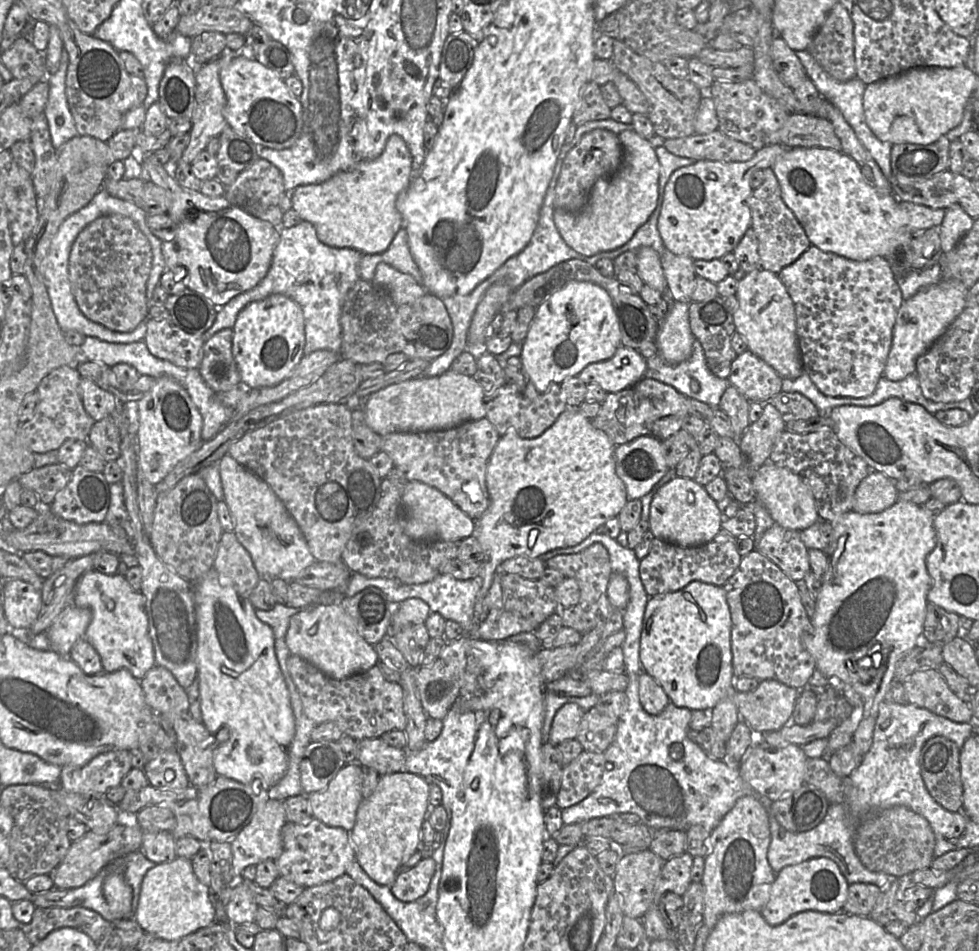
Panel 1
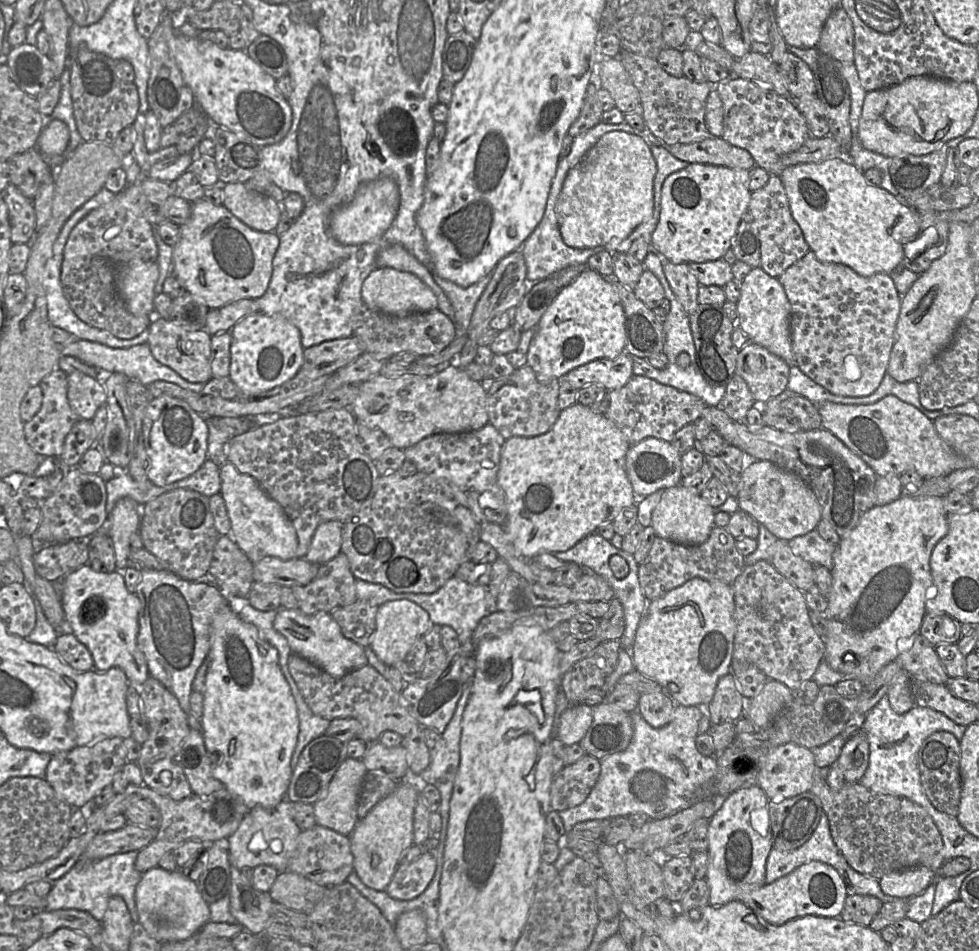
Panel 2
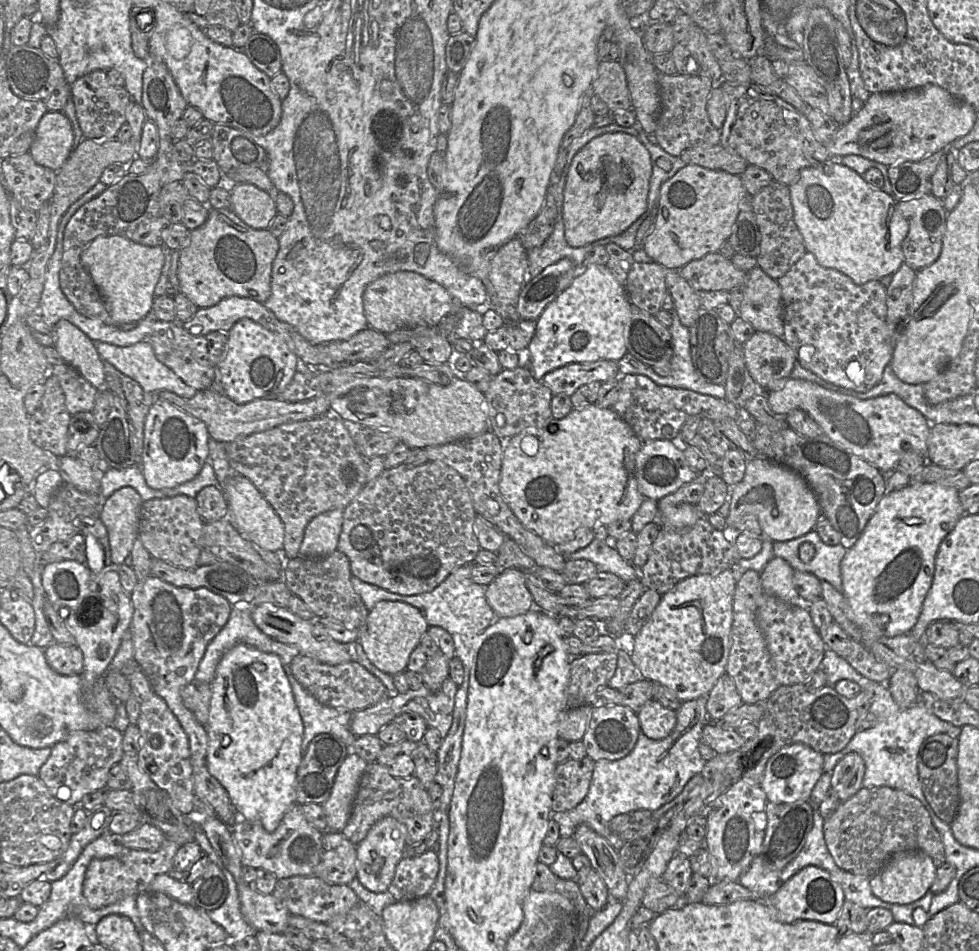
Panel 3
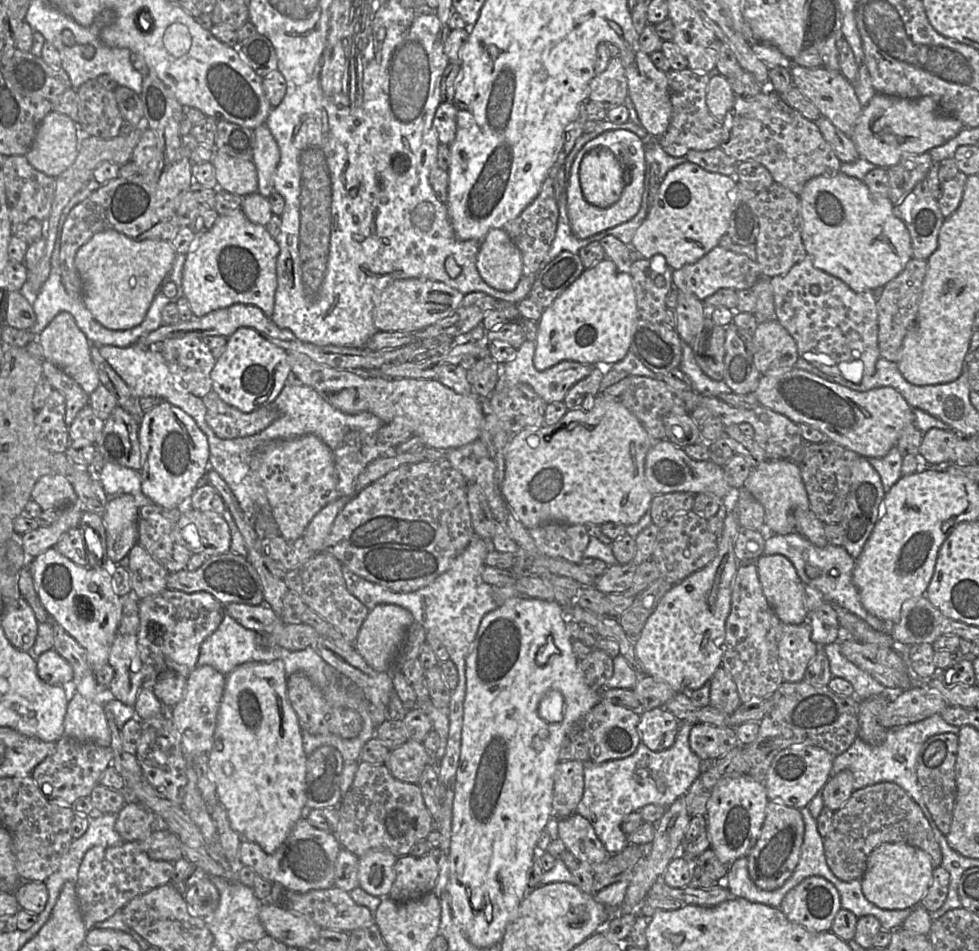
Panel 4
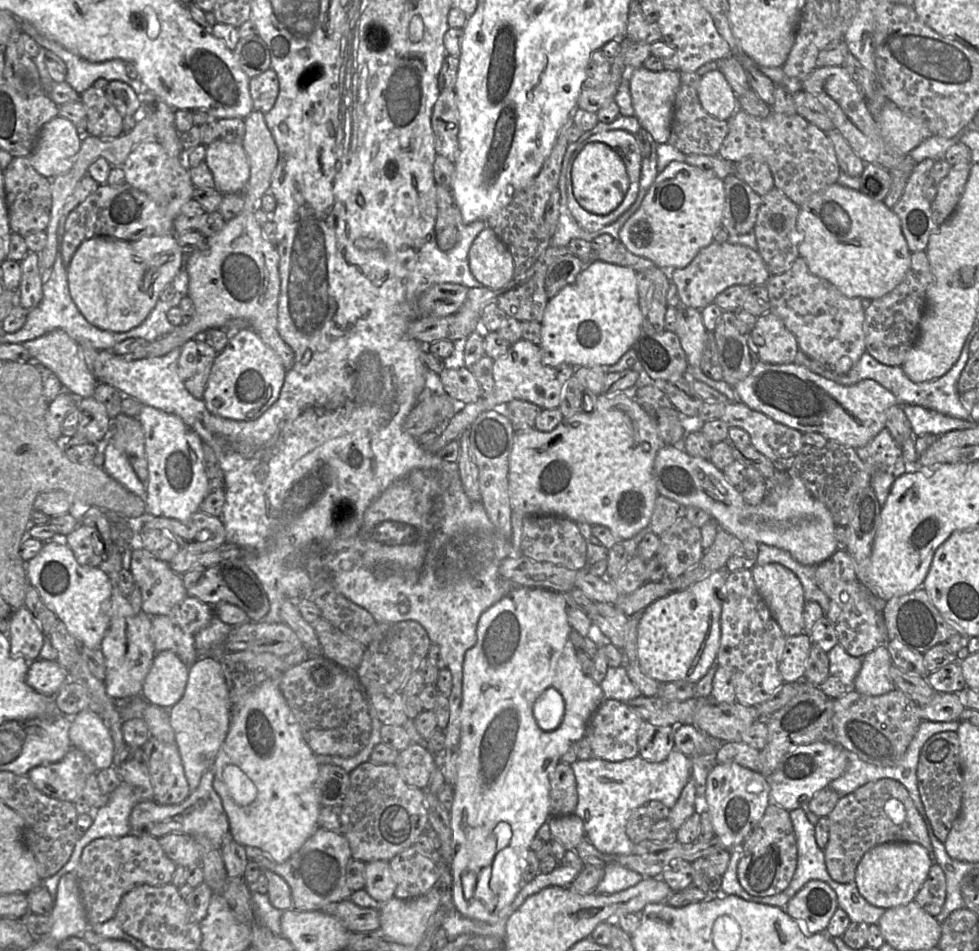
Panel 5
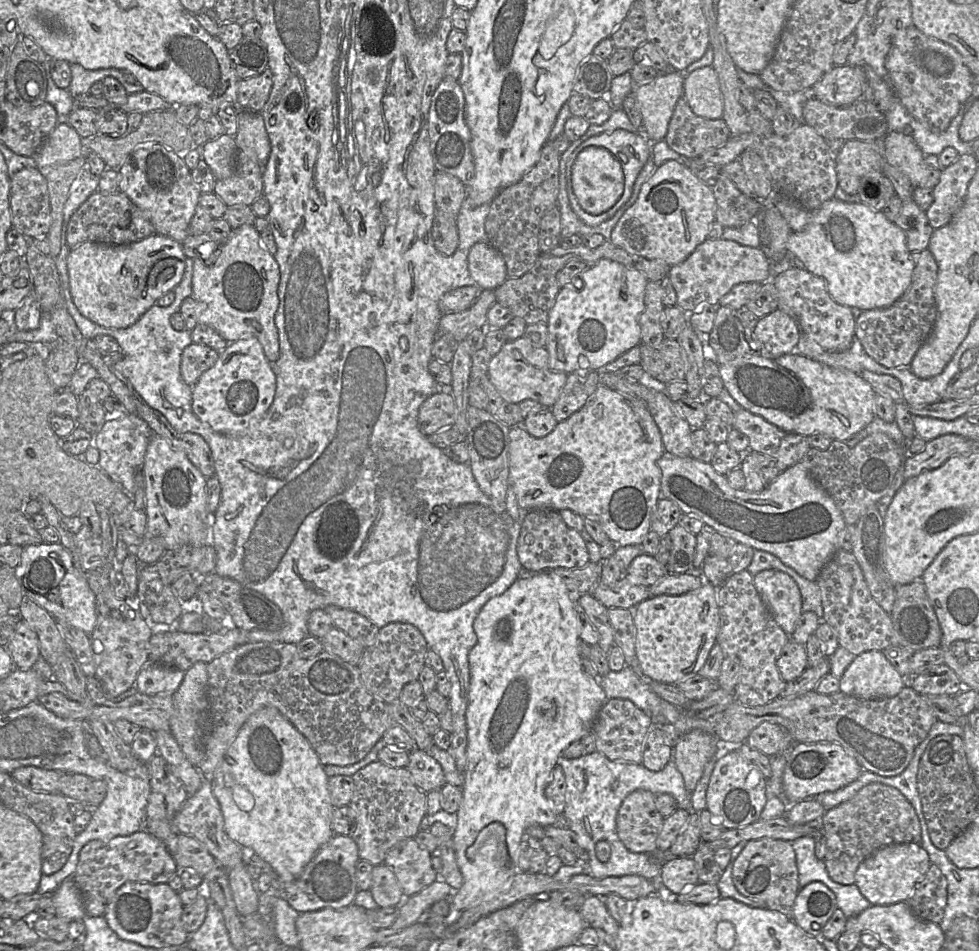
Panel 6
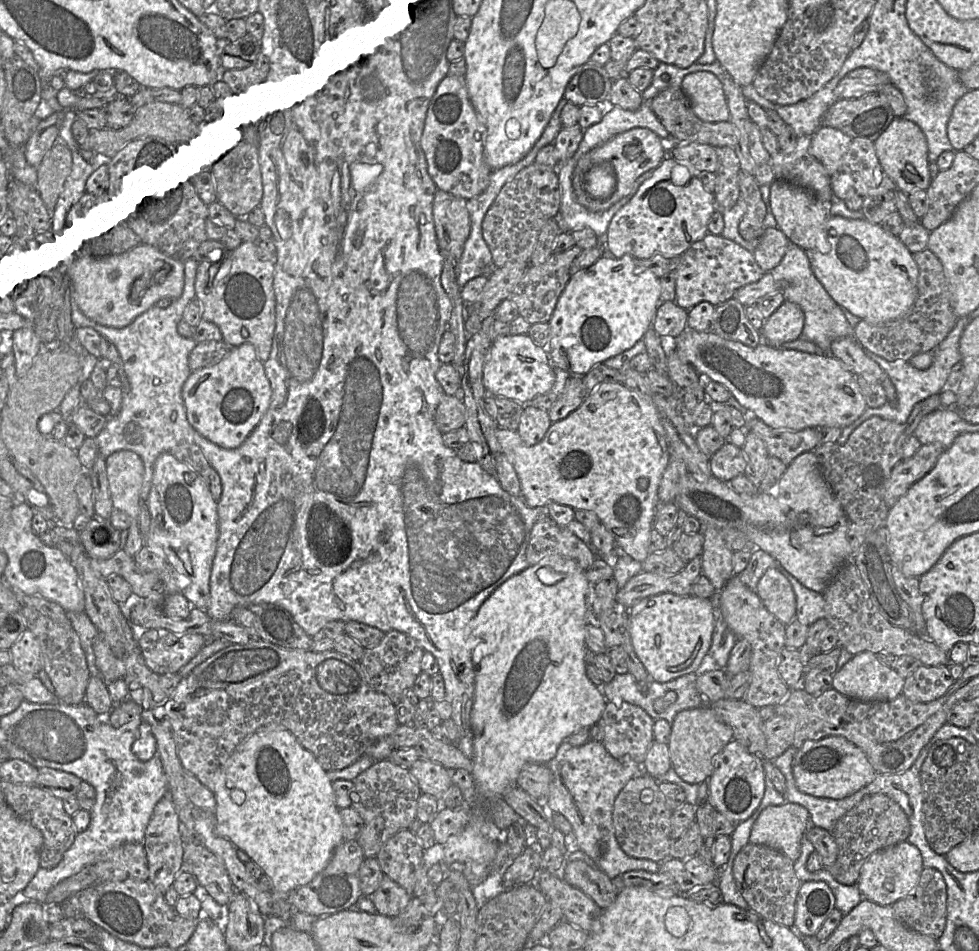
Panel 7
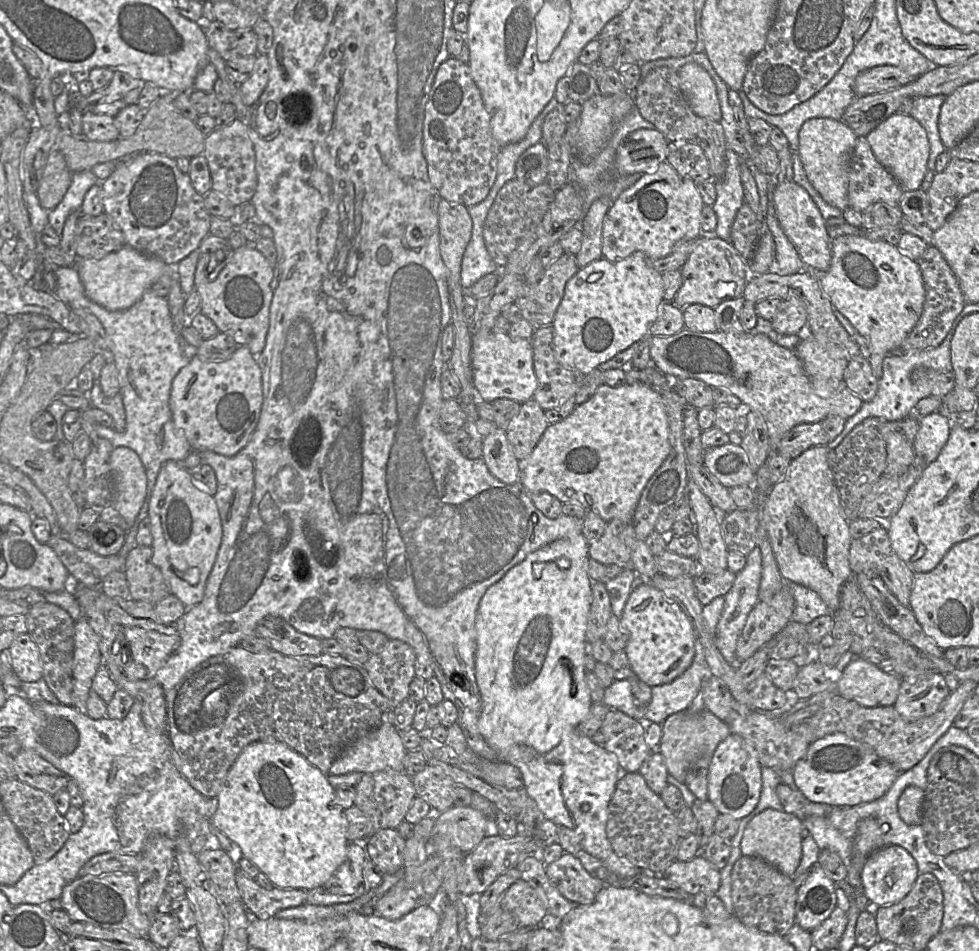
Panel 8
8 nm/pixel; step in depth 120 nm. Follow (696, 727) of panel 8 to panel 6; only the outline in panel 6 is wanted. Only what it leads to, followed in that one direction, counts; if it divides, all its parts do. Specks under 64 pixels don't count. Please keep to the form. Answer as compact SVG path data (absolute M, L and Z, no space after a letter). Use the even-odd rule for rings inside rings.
M700 729L681 735L673 747L673 761L681 772L686 789L692 793L703 775L706 764L723 751L723 744Z

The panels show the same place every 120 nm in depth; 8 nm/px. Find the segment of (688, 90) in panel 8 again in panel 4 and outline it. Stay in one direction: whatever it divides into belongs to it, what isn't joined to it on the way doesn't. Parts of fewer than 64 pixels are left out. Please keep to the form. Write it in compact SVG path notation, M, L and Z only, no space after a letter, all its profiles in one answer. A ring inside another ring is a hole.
M718 73L712 74L706 92L706 104L711 115L716 120L724 122L735 99L736 96L728 79Z

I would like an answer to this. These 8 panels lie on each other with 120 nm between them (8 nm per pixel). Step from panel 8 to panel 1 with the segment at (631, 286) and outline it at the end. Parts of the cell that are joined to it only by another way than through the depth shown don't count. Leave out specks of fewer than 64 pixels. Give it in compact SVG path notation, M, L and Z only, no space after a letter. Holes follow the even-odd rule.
M570 281L537 306L523 342L522 370L537 391L545 393L551 383L561 384L589 364L612 358L621 344L619 318L608 292L591 282Z

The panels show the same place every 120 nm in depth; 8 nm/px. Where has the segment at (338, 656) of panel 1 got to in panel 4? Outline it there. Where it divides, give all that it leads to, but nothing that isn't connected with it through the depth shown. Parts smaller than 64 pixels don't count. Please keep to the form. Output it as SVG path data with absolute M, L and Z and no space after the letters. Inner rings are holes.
M265 600L257 606L241 603L230 603L224 606L226 614L246 629L254 630L259 634L271 633L284 624Z

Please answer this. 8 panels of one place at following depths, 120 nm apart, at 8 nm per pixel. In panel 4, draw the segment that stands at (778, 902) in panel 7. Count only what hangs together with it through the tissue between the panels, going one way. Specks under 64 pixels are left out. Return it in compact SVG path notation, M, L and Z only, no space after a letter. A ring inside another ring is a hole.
M769 801L760 835L746 856L750 879L759 889L773 891L791 877L800 859L804 833L805 824L799 809Z

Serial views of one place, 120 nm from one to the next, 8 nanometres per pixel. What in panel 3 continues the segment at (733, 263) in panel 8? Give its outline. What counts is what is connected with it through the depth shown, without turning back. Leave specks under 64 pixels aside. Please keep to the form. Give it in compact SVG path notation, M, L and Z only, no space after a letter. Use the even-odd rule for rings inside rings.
M719 252L691 261L678 272L697 292L731 292L745 284L748 274L738 269L731 259L723 257Z

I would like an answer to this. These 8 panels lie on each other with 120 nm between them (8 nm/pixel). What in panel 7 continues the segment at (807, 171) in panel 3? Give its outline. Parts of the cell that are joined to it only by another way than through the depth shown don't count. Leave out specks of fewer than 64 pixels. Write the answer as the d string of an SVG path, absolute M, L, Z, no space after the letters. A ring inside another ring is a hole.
M831 216L825 226L829 251L805 251L812 271L832 299L842 308L871 324L905 315L918 295L919 268L913 254L894 236L865 219ZM778 228L765 229L759 245L753 254L756 262L765 272L771 272L781 262L792 243Z

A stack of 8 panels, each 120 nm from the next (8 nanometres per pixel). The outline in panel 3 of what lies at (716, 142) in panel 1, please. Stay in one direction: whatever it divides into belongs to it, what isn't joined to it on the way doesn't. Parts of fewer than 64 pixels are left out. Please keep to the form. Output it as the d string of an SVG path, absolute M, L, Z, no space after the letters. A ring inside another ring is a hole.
M721 144L710 148L692 148L680 156L687 165L698 165L714 171L725 171L741 176L749 163L742 157L730 153Z

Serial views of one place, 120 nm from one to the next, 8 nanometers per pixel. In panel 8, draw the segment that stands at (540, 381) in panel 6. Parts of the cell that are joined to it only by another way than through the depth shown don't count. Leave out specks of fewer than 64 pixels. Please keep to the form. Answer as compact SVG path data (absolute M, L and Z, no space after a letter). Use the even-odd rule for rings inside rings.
M495 331L488 335L473 335L471 363L473 384L484 401L507 398L522 404L533 398L538 381L533 367L531 339L513 338L508 333Z

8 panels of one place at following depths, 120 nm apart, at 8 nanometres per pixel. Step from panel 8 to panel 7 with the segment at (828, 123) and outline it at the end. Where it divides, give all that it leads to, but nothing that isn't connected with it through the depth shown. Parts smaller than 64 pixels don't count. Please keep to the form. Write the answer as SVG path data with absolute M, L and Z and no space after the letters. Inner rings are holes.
M821 126L811 136L811 154L833 176L848 151L852 138L835 128Z

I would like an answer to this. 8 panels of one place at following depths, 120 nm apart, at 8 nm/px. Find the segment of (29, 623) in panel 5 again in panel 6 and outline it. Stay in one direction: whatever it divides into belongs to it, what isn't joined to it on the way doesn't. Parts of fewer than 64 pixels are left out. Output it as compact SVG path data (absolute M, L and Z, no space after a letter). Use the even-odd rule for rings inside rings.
M21 619L16 627L14 637L6 647L12 656L15 668L34 669L40 655L40 642L37 633Z

